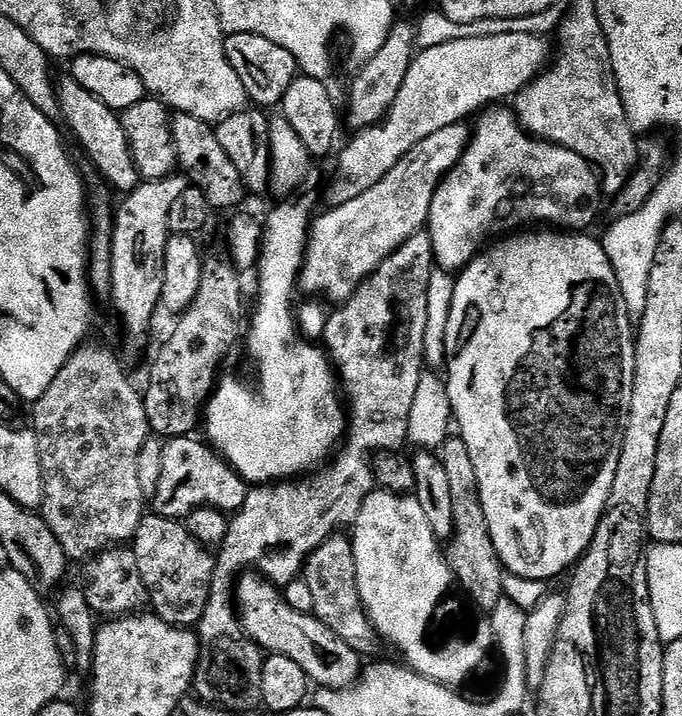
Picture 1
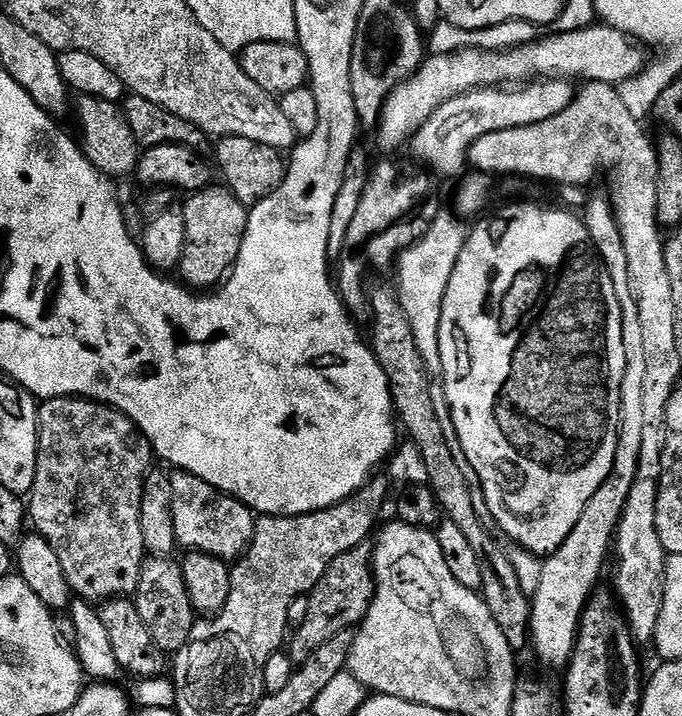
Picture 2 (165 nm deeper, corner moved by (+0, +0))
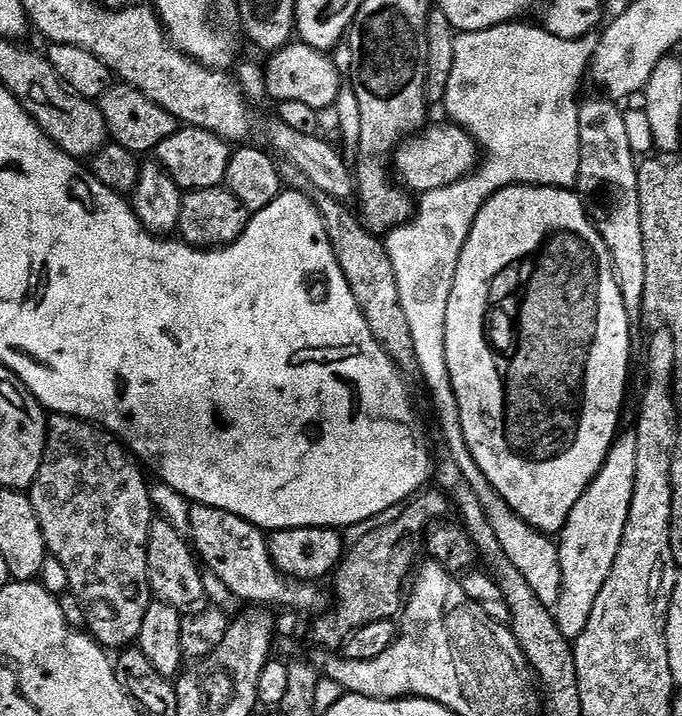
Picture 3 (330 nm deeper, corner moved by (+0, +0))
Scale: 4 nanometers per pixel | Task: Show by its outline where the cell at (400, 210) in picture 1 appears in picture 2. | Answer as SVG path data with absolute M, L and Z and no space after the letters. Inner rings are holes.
M534 80L523 86L476 88L473 92L450 98L450 102L438 106L431 118L414 133L410 148L416 151L416 156L422 163L433 168L431 171L437 177L459 177L468 164L470 146L474 146L474 142L482 138L482 134L494 134L494 130L546 122L562 114L562 110L570 106L573 95L573 85L566 80Z

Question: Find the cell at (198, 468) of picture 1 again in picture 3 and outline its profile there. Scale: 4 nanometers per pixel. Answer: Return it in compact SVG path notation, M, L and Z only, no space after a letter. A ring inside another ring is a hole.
M192 504L187 531L192 532L190 544L199 563L222 578L222 582L226 582L226 590L230 590L237 601L245 600L248 606L271 606L276 610L291 610L299 614L317 611L320 592L316 588L319 587L307 580L285 578L272 560L268 549L269 537L250 522L238 518L238 514L205 504Z

